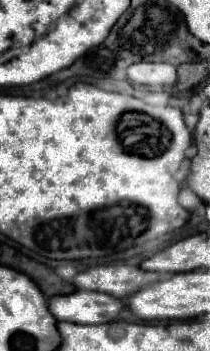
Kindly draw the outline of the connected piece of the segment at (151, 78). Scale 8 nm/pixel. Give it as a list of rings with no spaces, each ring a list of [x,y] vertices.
[[[137,62],[129,66],[127,76],[135,84],[143,86],[171,86],[177,82],[177,68],[171,64],[155,64],[155,62]]]

